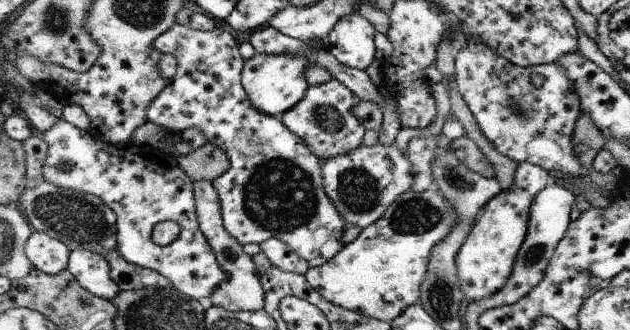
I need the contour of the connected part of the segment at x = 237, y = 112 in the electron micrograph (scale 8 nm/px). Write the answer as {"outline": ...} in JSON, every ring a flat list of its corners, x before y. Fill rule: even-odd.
{"outline":[[175,24,155,39,154,47,163,54,175,54,178,67,163,92,148,106,146,117,166,133,182,133,185,128,197,128,205,134,207,141,227,153,229,170,212,180,219,195,227,232,242,245,279,239,304,258,310,267,321,266,341,252,345,246,341,236,348,225,325,192,323,161,313,154,302,138,285,127,280,118,253,106,241,82,245,60,239,50,240,44,230,31,224,25,213,31,198,31]]}

